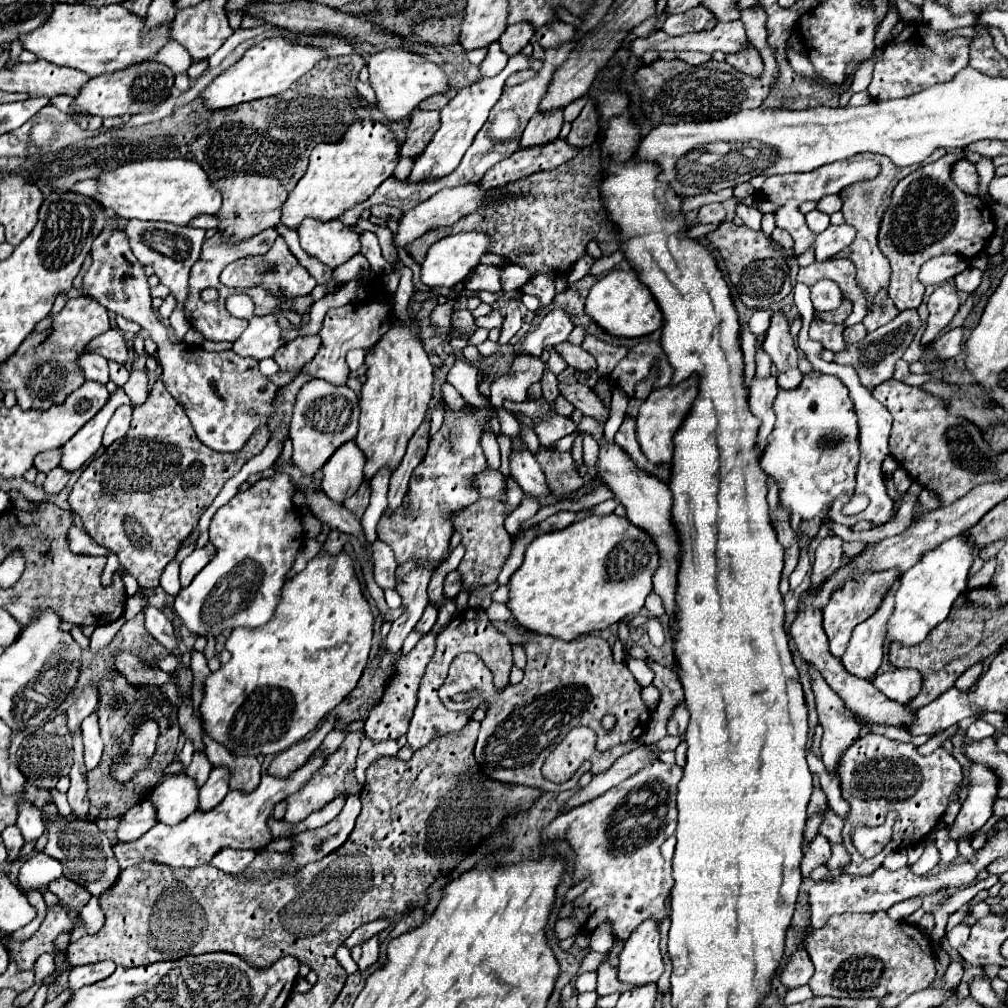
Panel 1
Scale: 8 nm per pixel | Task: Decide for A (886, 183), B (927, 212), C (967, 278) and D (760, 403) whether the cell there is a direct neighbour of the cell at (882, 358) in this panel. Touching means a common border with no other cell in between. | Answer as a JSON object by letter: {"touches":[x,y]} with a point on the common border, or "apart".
{"A":{"touches":[885,324]},"B":{"touches":[908,308]},"C":"apart","D":"apart"}

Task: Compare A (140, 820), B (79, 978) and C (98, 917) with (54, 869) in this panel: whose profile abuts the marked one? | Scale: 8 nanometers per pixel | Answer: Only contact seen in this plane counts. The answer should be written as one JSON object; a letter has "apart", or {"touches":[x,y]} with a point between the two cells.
{"A":"apart","B":"apart","C":"apart"}

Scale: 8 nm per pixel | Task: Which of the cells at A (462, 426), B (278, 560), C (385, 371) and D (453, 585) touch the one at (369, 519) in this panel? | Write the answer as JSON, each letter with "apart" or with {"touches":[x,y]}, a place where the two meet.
{"A":{"touches":[376,527]},"B":"apart","C":{"touches":[379,470]},"D":"apart"}

